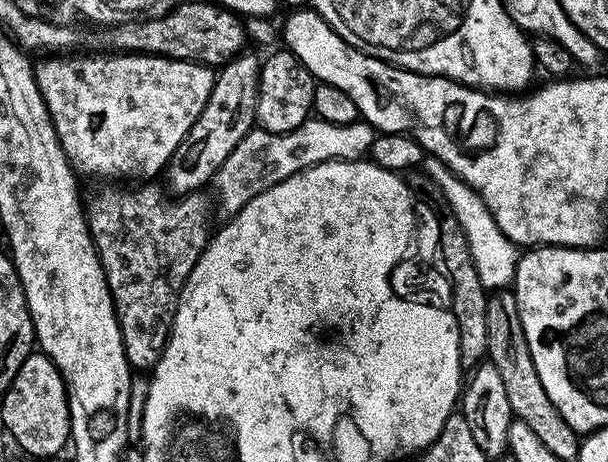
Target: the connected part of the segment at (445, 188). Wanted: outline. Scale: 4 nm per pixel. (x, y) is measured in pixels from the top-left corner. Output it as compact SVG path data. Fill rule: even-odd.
M433 174L432 180L434 185L438 185L438 189L442 189L442 193L446 193L446 201L450 205L454 217L458 217L462 229L466 229L466 241L470 241L470 253L474 257L478 277L482 277L484 290L491 293L511 288L516 278L516 266L521 256L517 244L511 243L506 237L506 233L502 233L502 229L498 229L490 209L486 209L482 197L478 197L478 193L474 193L474 189L470 189L470 185L463 183L457 175L443 174Z

